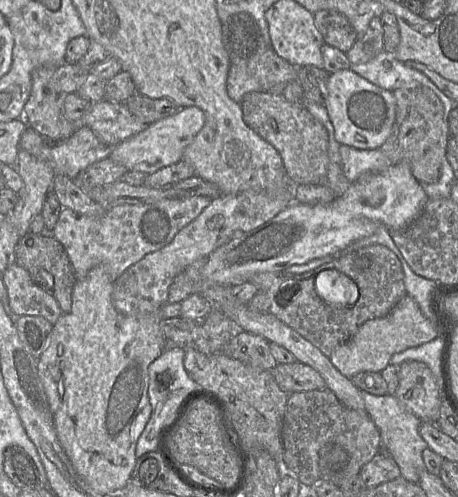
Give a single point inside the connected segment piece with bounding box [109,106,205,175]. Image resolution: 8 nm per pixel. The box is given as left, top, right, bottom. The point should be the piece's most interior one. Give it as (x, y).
(162, 143)

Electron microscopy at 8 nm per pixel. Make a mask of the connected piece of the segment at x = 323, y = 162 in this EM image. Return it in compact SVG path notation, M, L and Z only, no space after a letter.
M278 92L246 93L240 103L243 120L280 154L288 177L295 184L325 184L328 173L328 133L303 105L292 103Z

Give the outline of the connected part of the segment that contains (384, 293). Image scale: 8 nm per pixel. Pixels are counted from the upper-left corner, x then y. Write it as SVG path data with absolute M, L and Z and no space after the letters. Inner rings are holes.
M369 245L349 253L338 254L332 261L301 274L257 273L250 281L269 297L269 312L293 328L317 347L325 356L350 340L367 321L388 315L407 295L404 271L400 260L386 246ZM325 270L338 270L350 277L359 289L359 298L352 306L335 306L319 297L315 289L317 275Z

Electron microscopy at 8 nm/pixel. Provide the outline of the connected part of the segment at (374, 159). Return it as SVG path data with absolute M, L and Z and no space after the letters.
M341 145L341 168L350 182L357 180L362 174L381 171L393 165L381 149L358 149Z

